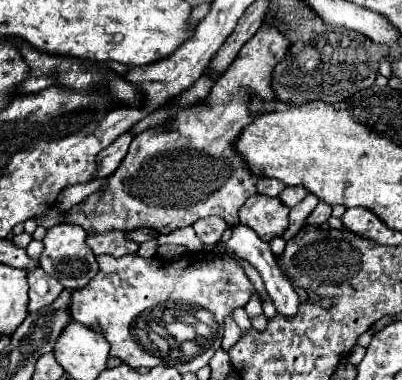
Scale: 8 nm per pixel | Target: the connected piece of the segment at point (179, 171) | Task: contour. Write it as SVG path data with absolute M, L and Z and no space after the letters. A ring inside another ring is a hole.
M269 26L259 28L259 32L255 32L255 36L241 48L241 52L237 54L235 62L223 72L225 76L221 76L221 78L215 82L213 90L211 90L209 96L207 96L211 108L209 108L209 110L205 110L205 108L201 108L201 110L183 110L183 112L179 112L179 116L177 116L173 122L169 122L167 126L149 128L149 130L145 130L143 134L137 134L137 136L133 138L131 146L129 146L129 152L127 152L125 160L119 164L117 172L113 172L113 174L107 178L107 186L103 186L101 190L97 190L95 194L91 194L87 200L83 200L83 202L79 202L77 206L73 206L73 208L65 214L65 222L73 222L73 224L85 228L87 234L101 234L101 232L107 232L107 230L123 230L123 232L127 232L127 230L137 230L137 228L149 228L149 230L153 230L153 232L157 232L157 234L169 234L169 232L173 232L173 230L177 230L177 228L191 226L191 224L193 224L195 220L199 220L199 218L205 218L205 216L219 216L219 218L223 218L223 220L233 228L233 226L237 224L237 210L239 210L239 206L241 206L249 196L253 196L253 194L257 192L257 190L255 190L255 180L257 180L257 176L251 174L251 170L245 166L245 162L243 162L243 160L239 158L239 154L233 150L233 140L237 138L237 132L241 132L243 126L247 126L249 120L251 120L251 118L249 118L249 108L247 108L247 100L249 100L251 94L257 94L261 100L265 100L265 102L267 102L267 104L265 104L267 110L273 108L273 104L269 104L271 100L275 100L275 94L273 94L273 90L271 90L271 70L273 70L275 64L285 56L287 48L289 48L289 42L285 40L285 36L281 36L281 32L279 32L277 28L269 28Z

